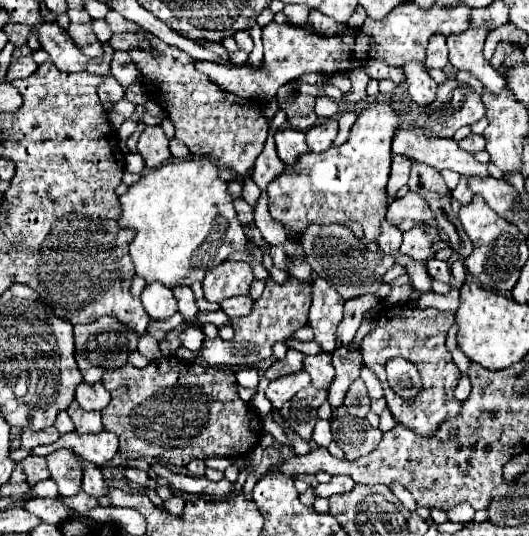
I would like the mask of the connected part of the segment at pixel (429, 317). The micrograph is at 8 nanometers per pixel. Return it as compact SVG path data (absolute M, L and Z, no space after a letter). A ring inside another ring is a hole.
M392 306L380 314L380 318L376 320L376 328L362 340L364 366L368 366L380 378L382 388L384 388L384 398L388 400L388 408L390 408L392 416L396 418L398 424L402 424L426 438L434 436L438 426L442 426L442 422L456 418L460 414L460 402L454 398L454 388L462 374L454 366L454 360L444 344L452 322L454 322L452 312L440 312L436 308ZM396 356L402 356L402 358L414 362L422 376L424 390L414 400L414 404L394 404L398 400L398 396L390 390L390 386L386 382L384 366L390 358L396 358ZM436 406L442 406L442 412L436 412Z

